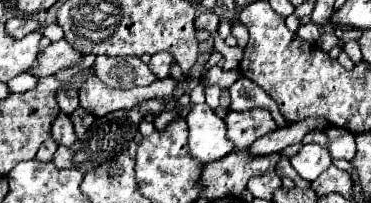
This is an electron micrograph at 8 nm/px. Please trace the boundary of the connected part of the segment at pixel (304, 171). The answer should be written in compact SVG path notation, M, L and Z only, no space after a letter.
M306 144L300 148L296 156L290 158L292 168L298 172L302 180L316 180L326 168L330 168L332 158L328 148L322 148L318 144Z

